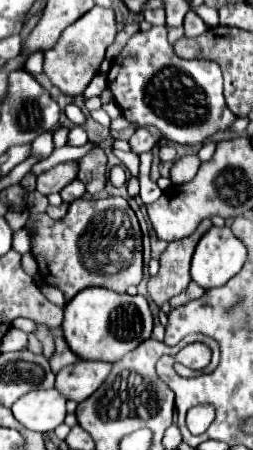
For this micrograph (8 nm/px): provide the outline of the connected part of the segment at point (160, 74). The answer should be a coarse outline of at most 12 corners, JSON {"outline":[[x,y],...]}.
{"outline":[[167,28],[131,36],[107,74],[117,106],[167,140],[227,130],[217,62]]}

